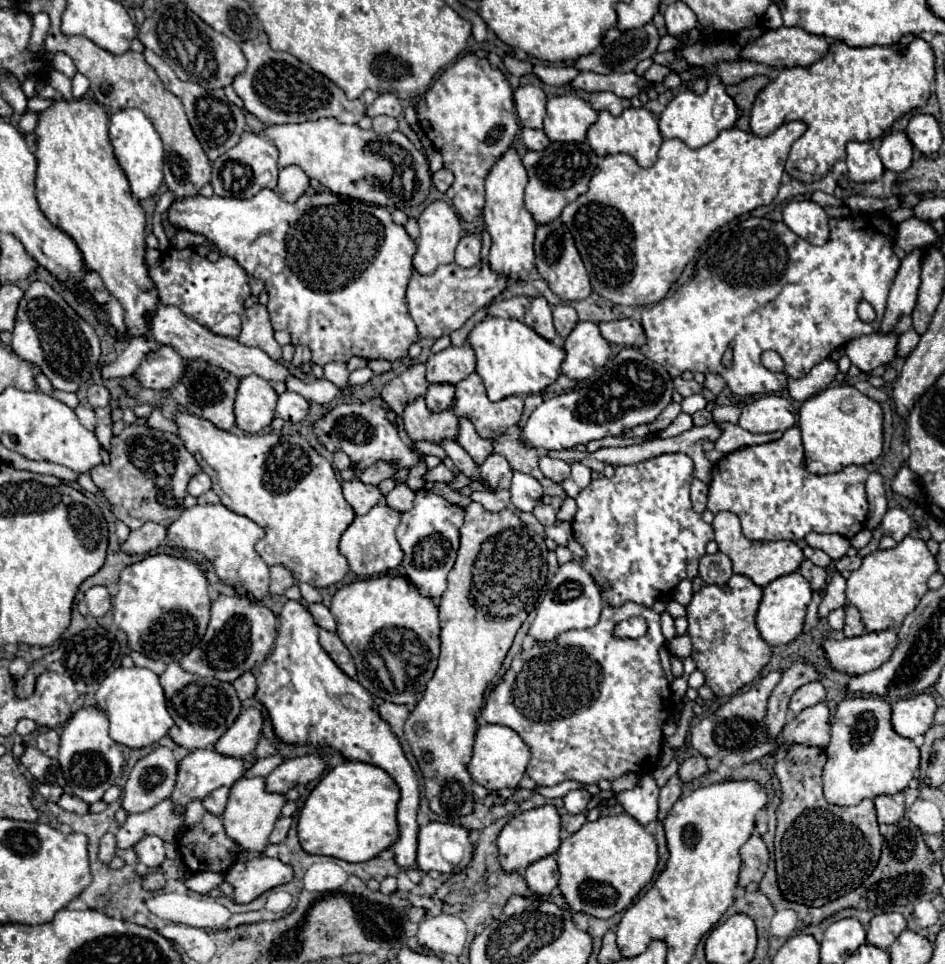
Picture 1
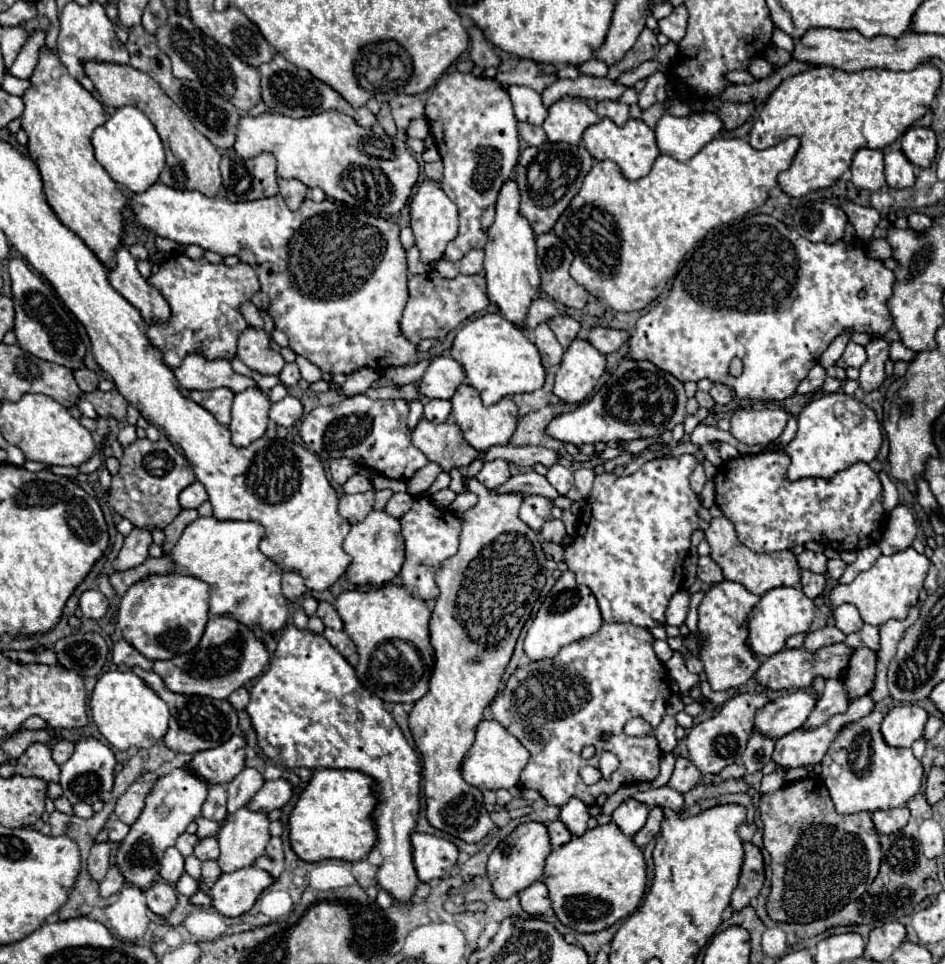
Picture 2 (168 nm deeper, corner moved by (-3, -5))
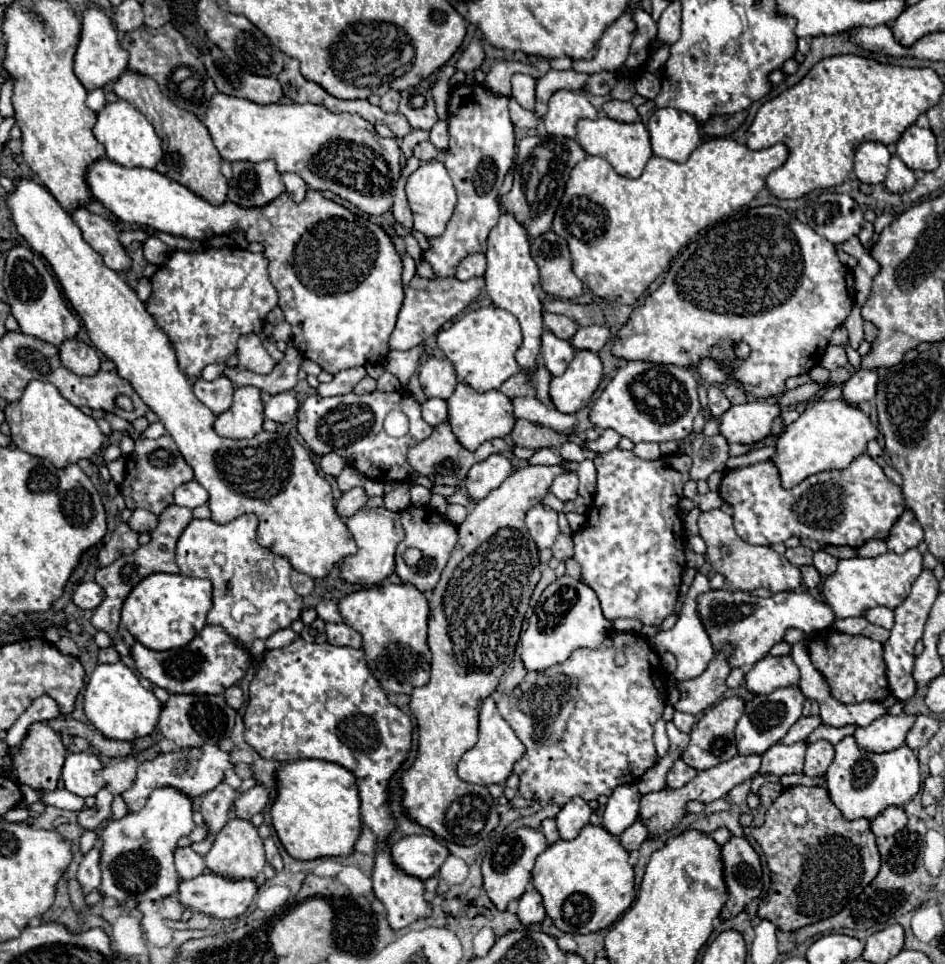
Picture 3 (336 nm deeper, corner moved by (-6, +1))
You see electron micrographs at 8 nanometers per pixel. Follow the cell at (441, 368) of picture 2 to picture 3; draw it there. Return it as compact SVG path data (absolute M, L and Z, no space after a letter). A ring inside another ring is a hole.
M434 355L420 365L418 377L420 377L422 391L428 399L430 397L448 399L458 383L454 375L454 367L450 367L450 361L440 355Z

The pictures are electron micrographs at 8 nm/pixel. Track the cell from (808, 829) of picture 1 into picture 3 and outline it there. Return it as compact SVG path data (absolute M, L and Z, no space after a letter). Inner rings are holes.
M796 785L790 789L784 789L780 797L768 807L764 823L760 827L744 827L744 835L754 837L756 843L762 847L762 853L766 857L772 885L762 899L758 907L758 917L768 919L774 923L780 931L796 931L800 927L806 927L810 923L818 923L822 919L828 919L830 915L836 915L842 911L842 907L848 905L878 873L880 869L880 855L876 849L874 835L870 831L868 819L856 819L856 821L844 821L842 813L830 803L828 791L822 787L804 787ZM798 811L802 811L802 821L798 823Z

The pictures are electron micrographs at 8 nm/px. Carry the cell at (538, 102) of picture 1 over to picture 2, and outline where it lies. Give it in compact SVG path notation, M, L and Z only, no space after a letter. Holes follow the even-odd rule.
M511 85L507 89L511 101L513 101L513 109L515 109L515 117L519 121L525 121L529 125L543 125L543 121L547 119L547 107L543 105L541 95L531 89L531 87L519 87L519 85Z

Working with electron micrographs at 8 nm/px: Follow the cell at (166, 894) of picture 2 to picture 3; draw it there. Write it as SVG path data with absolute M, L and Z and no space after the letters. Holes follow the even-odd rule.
M166 897L166 899L162 899L160 903L158 903L158 911L160 911L160 915L164 917L164 919L180 919L182 917L182 911L184 911L184 907L178 903L178 899L176 897Z

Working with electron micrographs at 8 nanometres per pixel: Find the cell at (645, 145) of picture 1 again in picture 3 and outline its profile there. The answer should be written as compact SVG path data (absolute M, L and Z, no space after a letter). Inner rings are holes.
M598 117L598 119L580 119L576 125L576 141L580 143L580 147L588 153L588 155L598 155L604 157L618 175L622 177L630 177L636 179L638 175L642 175L644 165L648 163L648 159L652 157L650 151L650 133L646 131L644 123L636 121L636 123L618 123L610 117Z

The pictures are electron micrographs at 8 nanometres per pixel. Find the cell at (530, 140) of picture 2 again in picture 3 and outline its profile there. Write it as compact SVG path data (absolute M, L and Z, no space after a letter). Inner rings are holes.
M510 97L510 103L508 103L508 109L510 109L510 119L516 127L522 127L522 129L536 129L540 119L528 111L528 109L522 109L512 97Z

